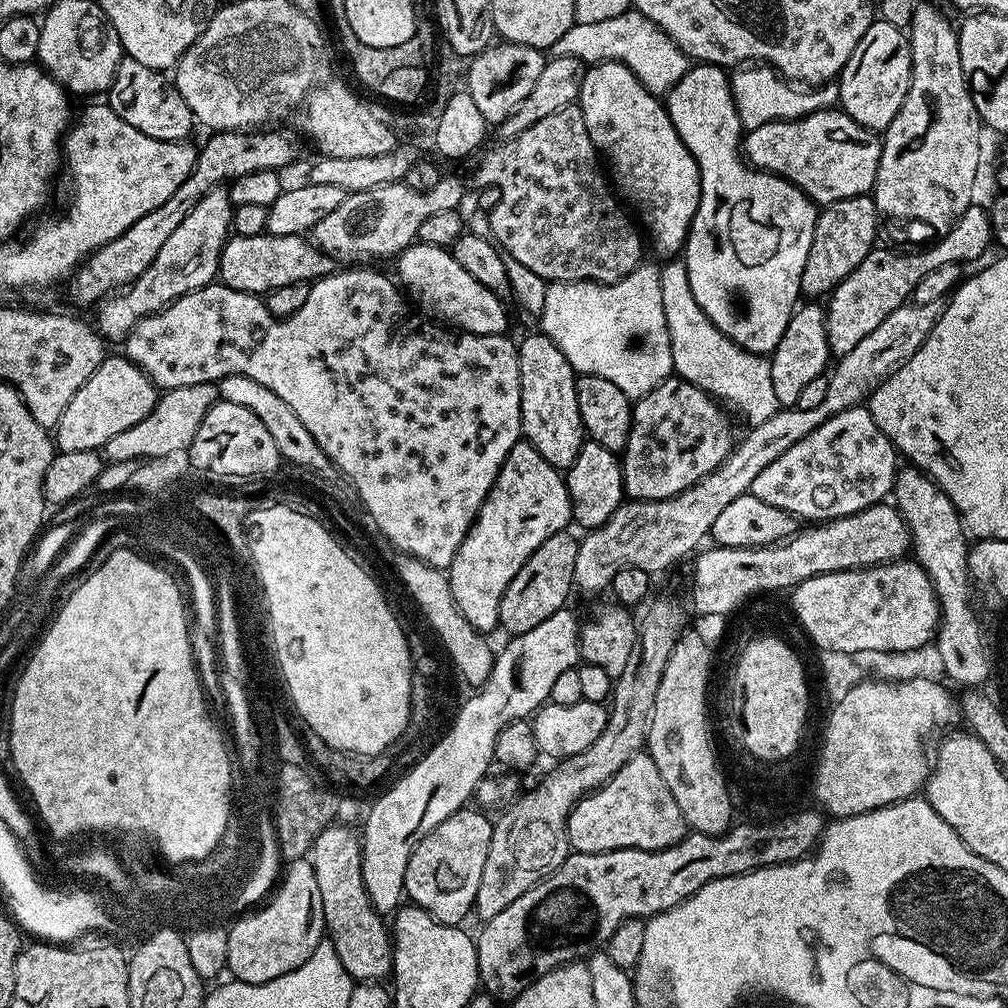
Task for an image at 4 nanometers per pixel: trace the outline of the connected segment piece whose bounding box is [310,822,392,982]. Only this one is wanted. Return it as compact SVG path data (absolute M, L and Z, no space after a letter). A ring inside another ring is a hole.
M340 822L322 828L315 836L310 851L310 859L314 866L314 878L318 878L318 890L322 893L322 914L327 939L331 940L342 966L351 974L356 982L380 982L392 970L392 941L390 928L385 917L376 911L366 894L366 882L362 882L362 850L360 849L361 837L356 836L348 828L343 828Z

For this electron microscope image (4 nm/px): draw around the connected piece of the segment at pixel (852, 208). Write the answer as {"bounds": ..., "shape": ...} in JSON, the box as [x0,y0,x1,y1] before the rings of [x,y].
{"bounds":[800,195,877,298],"shape":[[[871,195],[842,198],[827,205],[817,215],[814,238],[810,242],[810,254],[800,279],[800,294],[804,298],[821,298],[831,294],[852,271],[877,247],[876,202]]]}

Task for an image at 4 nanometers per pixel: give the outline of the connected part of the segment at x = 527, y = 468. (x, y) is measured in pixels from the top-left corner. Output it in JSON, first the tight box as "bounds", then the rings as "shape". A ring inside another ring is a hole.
{"bounds":[446,442,572,634],"shape":[[[527,442],[515,444],[506,454],[506,462],[502,462],[502,470],[498,470],[498,478],[490,490],[490,494],[482,502],[478,510],[475,522],[470,526],[466,538],[462,538],[462,546],[458,546],[458,554],[454,554],[452,564],[446,569],[446,575],[450,582],[450,594],[454,594],[454,602],[478,631],[492,634],[497,631],[500,623],[500,603],[502,594],[506,594],[506,586],[514,582],[514,574],[526,566],[526,558],[546,542],[554,534],[565,531],[572,520],[572,503],[568,497],[568,486],[565,477],[557,468],[550,466],[538,450]]]}

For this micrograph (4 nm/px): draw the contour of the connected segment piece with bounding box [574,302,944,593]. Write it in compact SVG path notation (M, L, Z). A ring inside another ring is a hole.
M909 302L898 306L898 310L892 311L871 334L866 334L866 338L862 338L862 342L858 342L858 346L854 346L854 350L850 350L850 354L841 356L835 361L836 369L834 369L834 364L828 376L826 398L822 398L822 402L818 402L818 406L814 410L784 406L774 414L774 418L766 418L766 422L749 427L747 429L748 437L741 444L739 441L733 447L726 462L722 462L722 466L718 466L718 470L706 474L706 478L702 478L693 488L687 488L682 494L671 496L665 500L629 499L621 504L619 510L602 527L591 529L585 535L588 537L583 537L580 540L578 562L574 562L575 591L577 593L600 592L603 588L605 591L611 585L614 574L618 574L618 570L637 568L646 570L649 574L657 574L656 572L664 572L667 568L674 567L683 556L690 555L689 557L691 557L705 543L703 540L709 539L718 514L722 514L723 508L730 506L730 502L734 502L734 498L749 495L752 491L752 483L758 478L758 474L766 469L766 466L769 466L776 458L780 458L796 442L806 438L812 431L818 430L832 416L838 415L839 412L845 411L847 408L863 405L873 387L880 381L887 380L888 375L895 372L897 368L901 368L922 346L922 342L926 342L930 330L934 330L942 313L944 313L944 304L941 302L926 302L925 304Z

